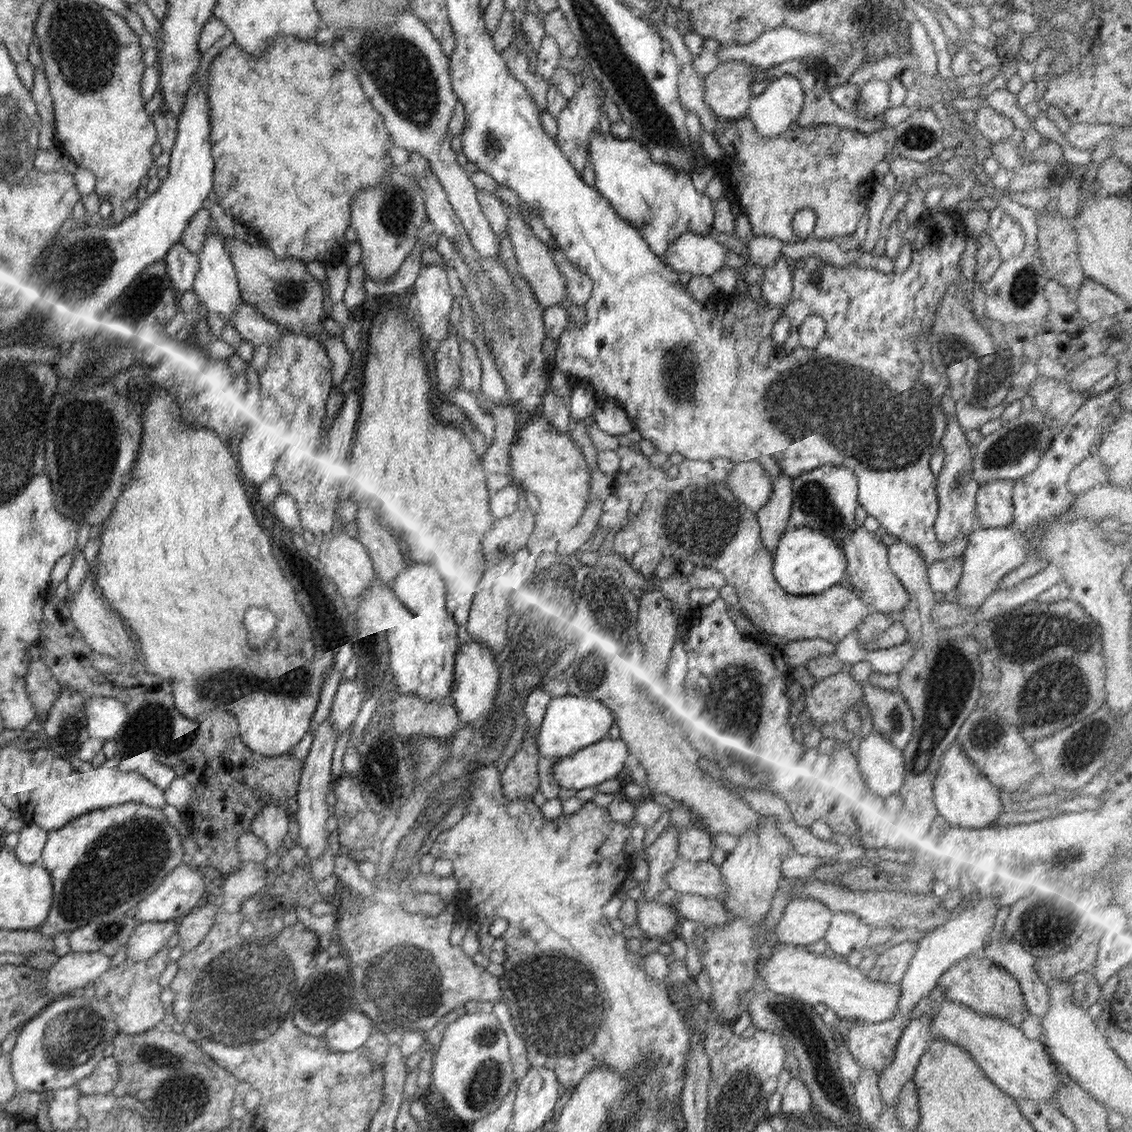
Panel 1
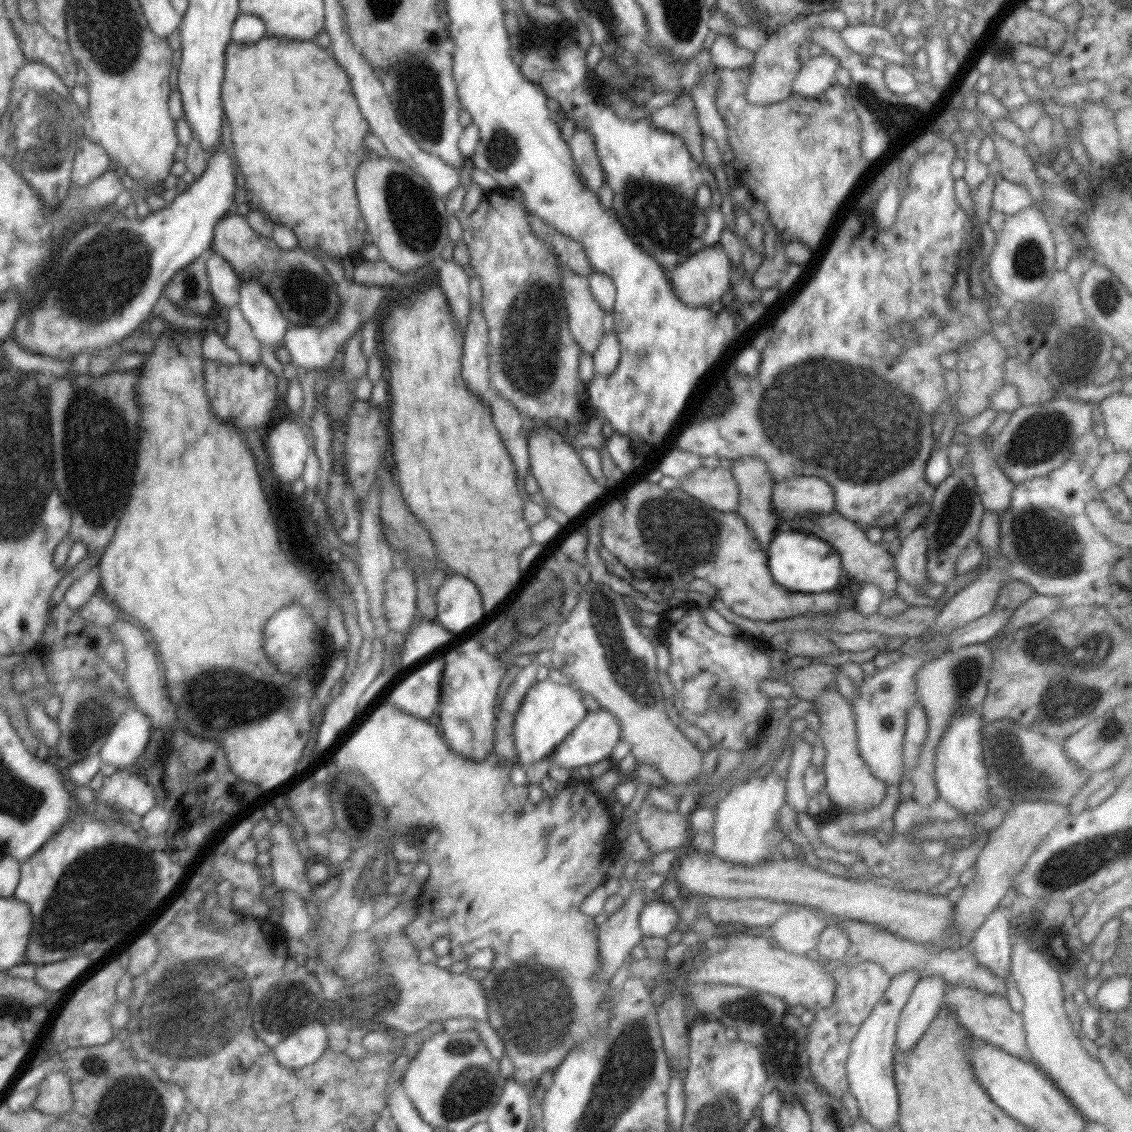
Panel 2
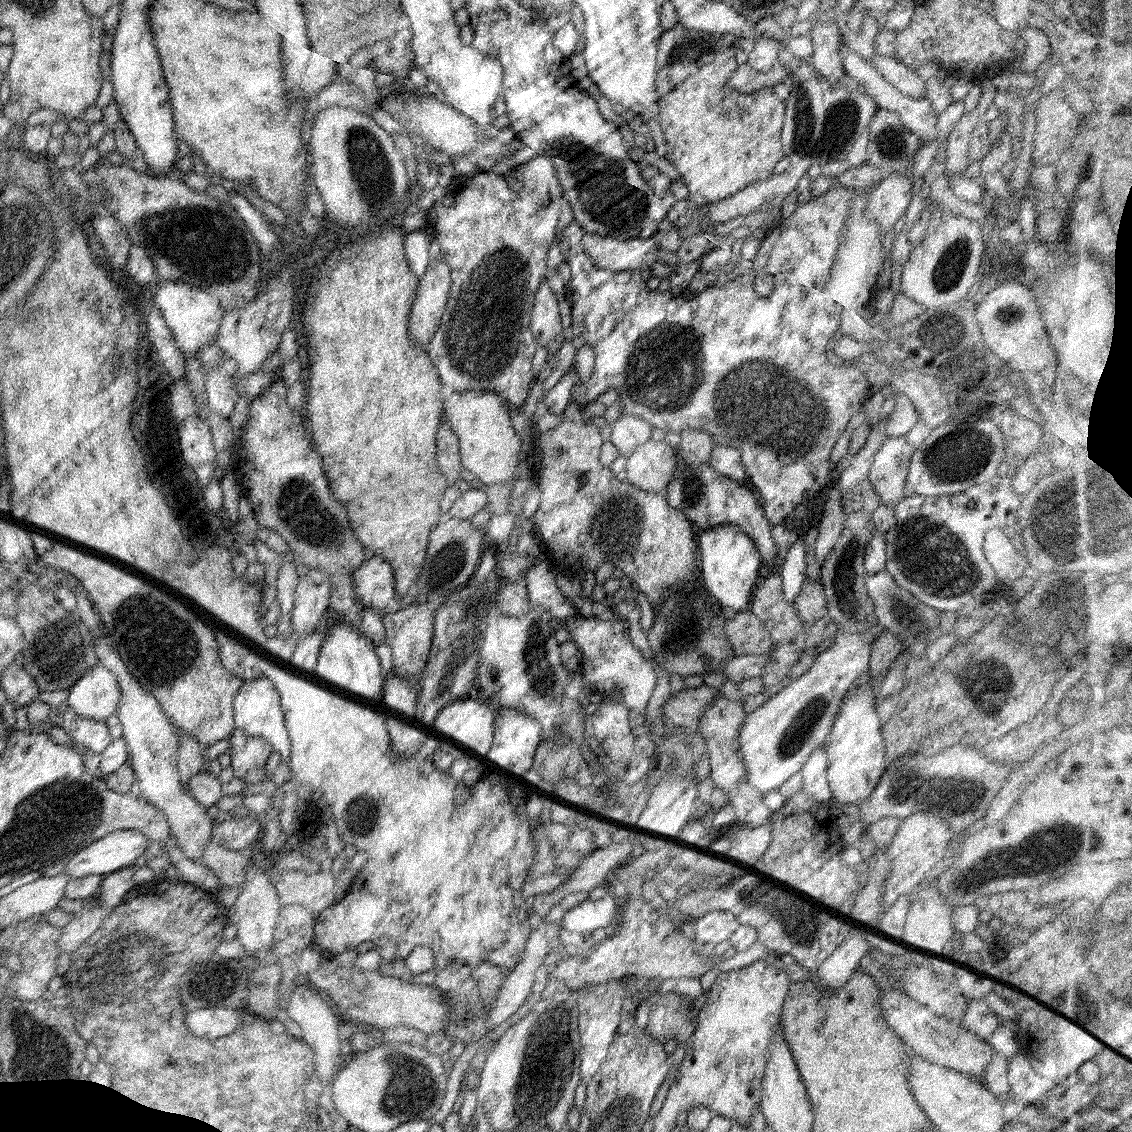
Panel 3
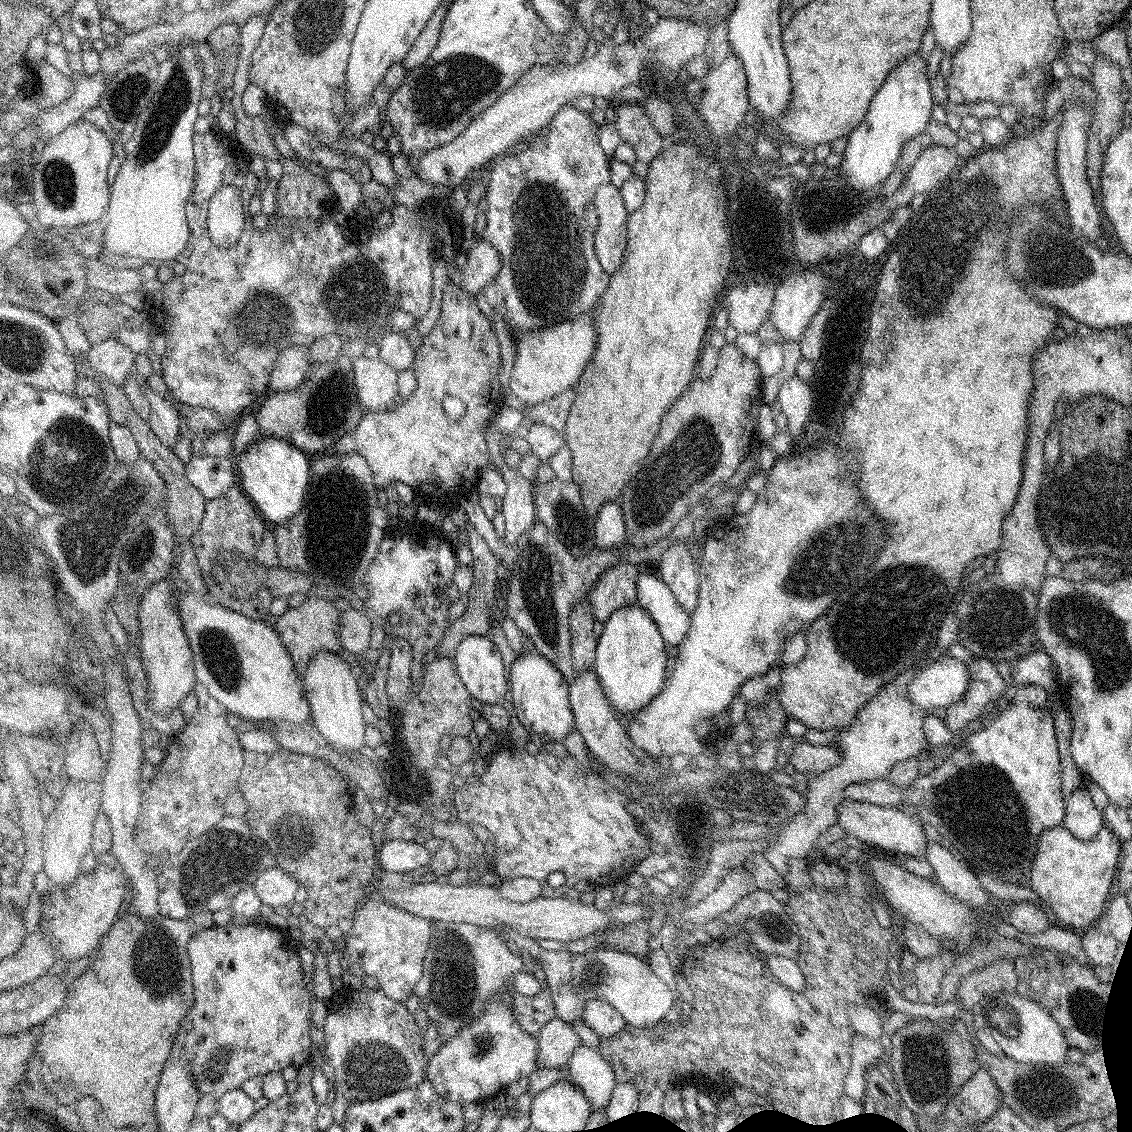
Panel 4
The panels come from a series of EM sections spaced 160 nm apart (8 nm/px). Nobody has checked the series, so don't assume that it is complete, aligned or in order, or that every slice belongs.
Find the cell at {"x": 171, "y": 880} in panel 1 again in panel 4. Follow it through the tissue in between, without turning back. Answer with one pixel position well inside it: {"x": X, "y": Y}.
{"x": 891, "y": 828}

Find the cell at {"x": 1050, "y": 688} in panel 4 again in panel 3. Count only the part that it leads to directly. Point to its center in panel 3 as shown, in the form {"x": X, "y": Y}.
{"x": 21, "y": 687}

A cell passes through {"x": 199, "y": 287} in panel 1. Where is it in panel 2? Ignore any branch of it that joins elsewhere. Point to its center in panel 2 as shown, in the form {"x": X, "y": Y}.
{"x": 269, "y": 323}

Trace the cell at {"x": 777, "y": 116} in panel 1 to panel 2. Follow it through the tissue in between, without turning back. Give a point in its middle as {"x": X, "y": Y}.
{"x": 816, "y": 75}

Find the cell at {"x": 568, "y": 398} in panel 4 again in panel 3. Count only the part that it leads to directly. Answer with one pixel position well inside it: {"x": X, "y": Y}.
{"x": 448, "y": 461}

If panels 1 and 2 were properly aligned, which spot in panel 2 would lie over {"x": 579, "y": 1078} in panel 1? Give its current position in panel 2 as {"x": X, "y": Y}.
{"x": 562, "y": 1084}

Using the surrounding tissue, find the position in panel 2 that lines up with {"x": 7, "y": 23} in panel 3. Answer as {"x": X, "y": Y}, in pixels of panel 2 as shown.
{"x": 75, "y": 68}

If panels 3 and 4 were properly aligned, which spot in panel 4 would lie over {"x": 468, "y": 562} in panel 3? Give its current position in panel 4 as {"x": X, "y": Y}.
{"x": 536, "y": 503}

